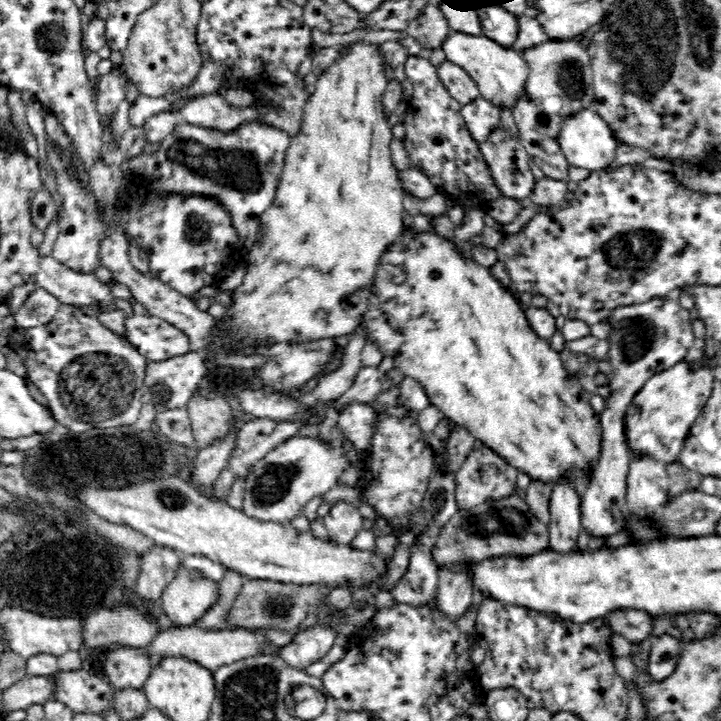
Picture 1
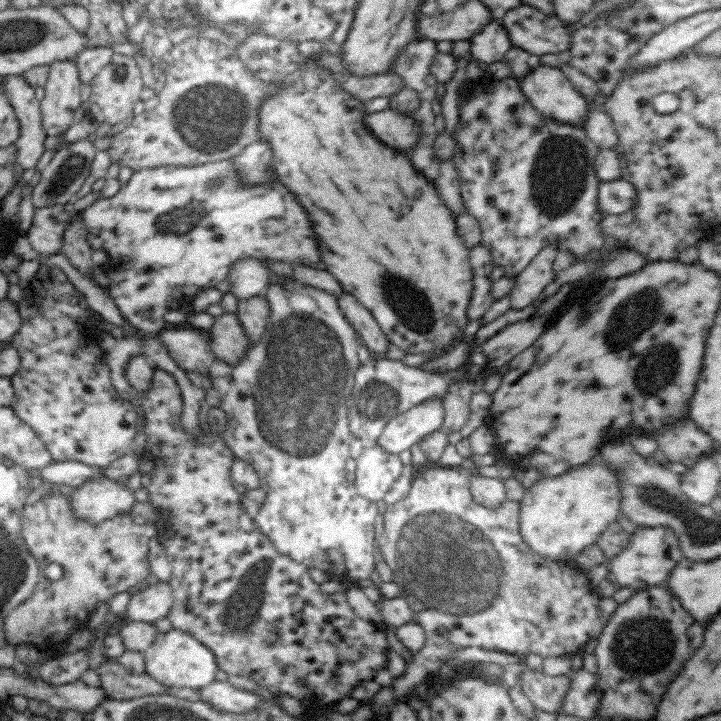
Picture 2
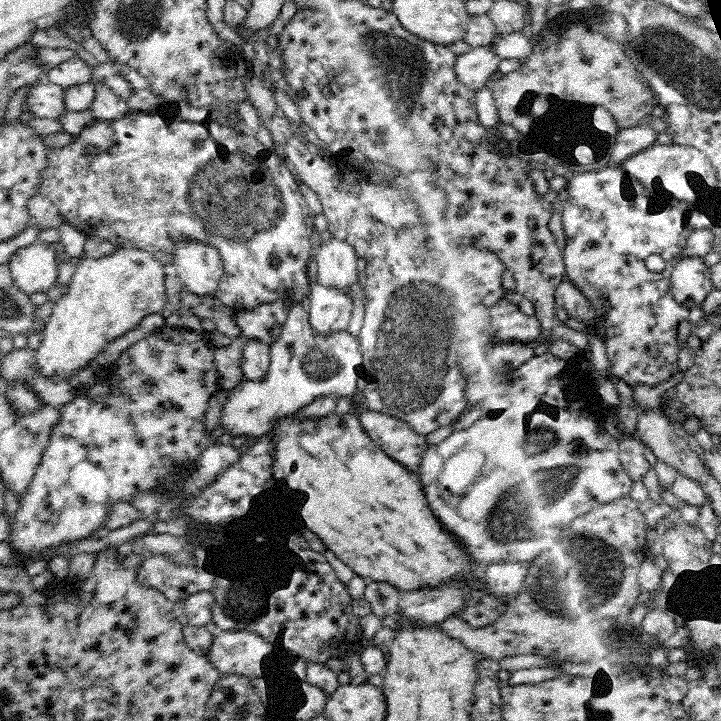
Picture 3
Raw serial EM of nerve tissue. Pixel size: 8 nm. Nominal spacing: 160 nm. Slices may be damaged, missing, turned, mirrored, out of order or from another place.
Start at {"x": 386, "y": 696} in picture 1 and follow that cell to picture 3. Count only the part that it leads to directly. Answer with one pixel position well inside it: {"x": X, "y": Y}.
{"x": 156, "y": 24}

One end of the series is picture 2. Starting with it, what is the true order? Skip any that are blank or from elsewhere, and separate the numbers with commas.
2, 3, 1

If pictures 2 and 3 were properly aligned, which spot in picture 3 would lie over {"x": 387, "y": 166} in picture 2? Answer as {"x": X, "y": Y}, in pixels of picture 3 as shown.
{"x": 389, "y": 577}

